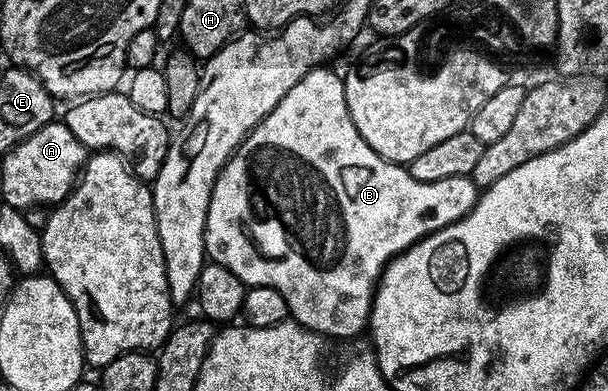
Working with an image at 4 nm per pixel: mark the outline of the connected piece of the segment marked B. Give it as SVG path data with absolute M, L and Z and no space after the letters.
M323 65L312 69L284 97L280 97L280 105L268 113L268 117L260 120L246 135L238 148L235 149L230 160L222 167L222 172L216 177L212 197L208 201L208 217L206 218L206 253L213 262L227 267L247 287L268 285L280 293L284 293L284 301L288 301L289 318L310 331L316 331L323 337L335 335L338 339L350 339L367 330L370 322L370 310L374 304L374 293L382 270L400 252L408 250L413 243L418 243L424 236L431 235L433 231L444 229L456 221L460 221L474 208L478 201L480 188L478 188L469 175L464 177L444 177L444 181L421 183L412 177L405 166L389 163L382 159L364 137L352 125L352 117L348 113L346 94L344 93L344 79L341 74L329 71L329 66Z

